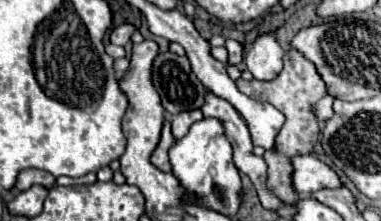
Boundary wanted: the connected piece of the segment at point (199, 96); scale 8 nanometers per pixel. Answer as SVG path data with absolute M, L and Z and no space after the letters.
M160 52L152 64L152 84L170 114L194 110L204 104L204 86L192 74L186 56Z

